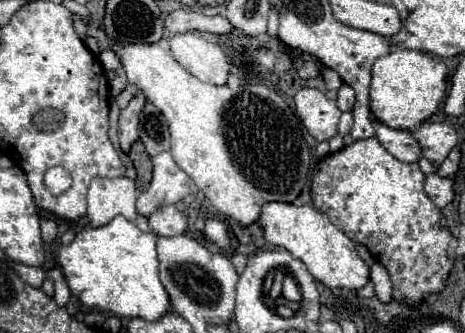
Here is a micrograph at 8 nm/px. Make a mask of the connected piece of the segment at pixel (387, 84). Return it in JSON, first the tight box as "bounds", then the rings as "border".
{"bounds":[370,47,448,131],"border":[[[394,47],[388,55],[380,57],[372,65],[372,85],[370,85],[370,111],[378,121],[394,129],[414,131],[432,113],[436,113],[444,93],[446,93],[448,67],[444,61],[424,53]]]}

